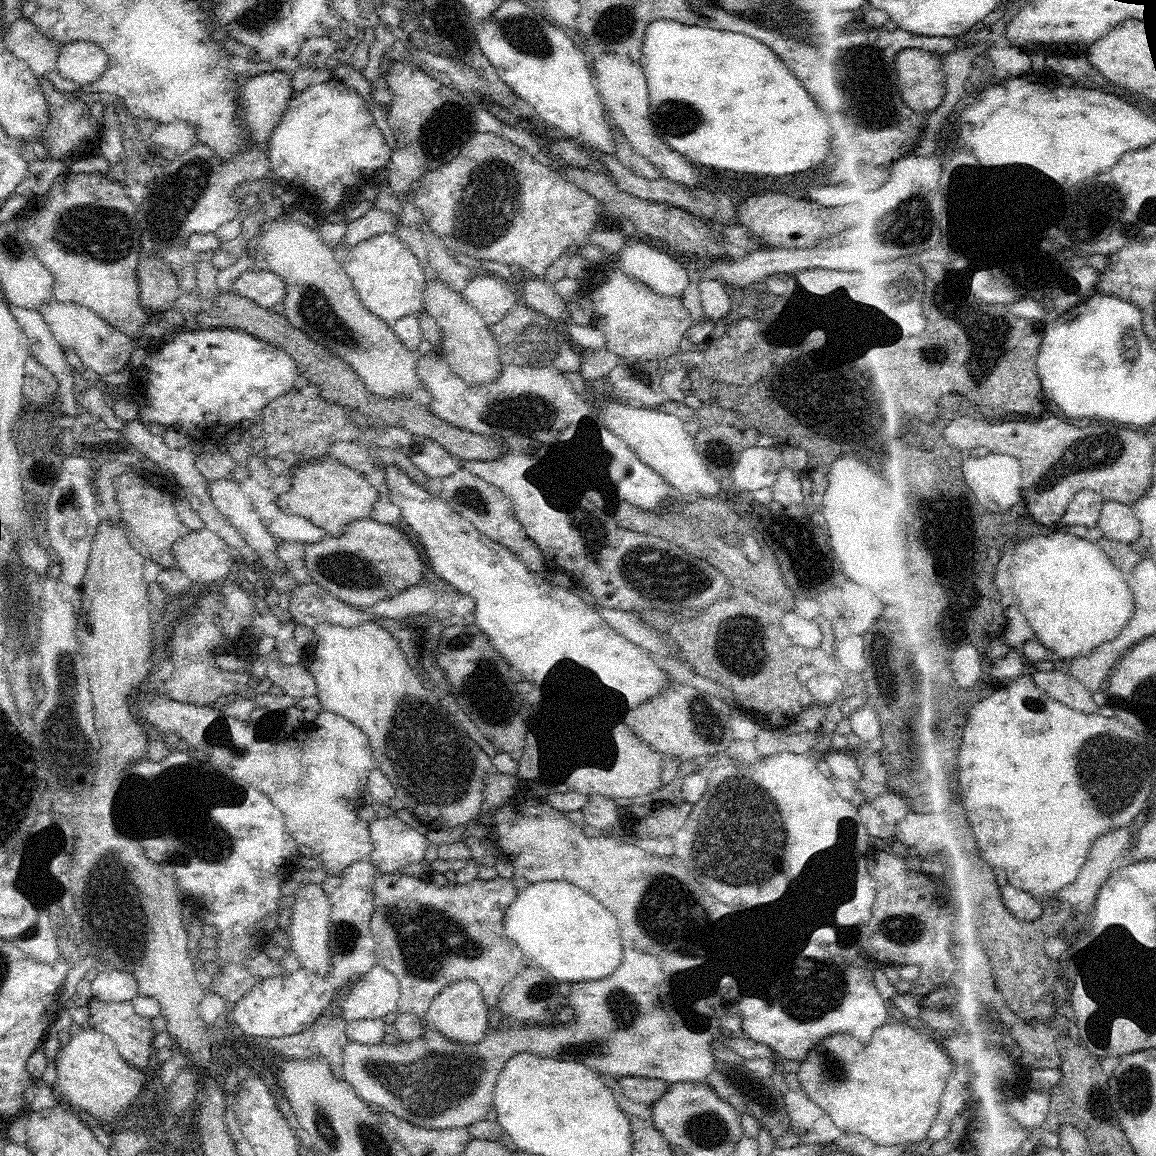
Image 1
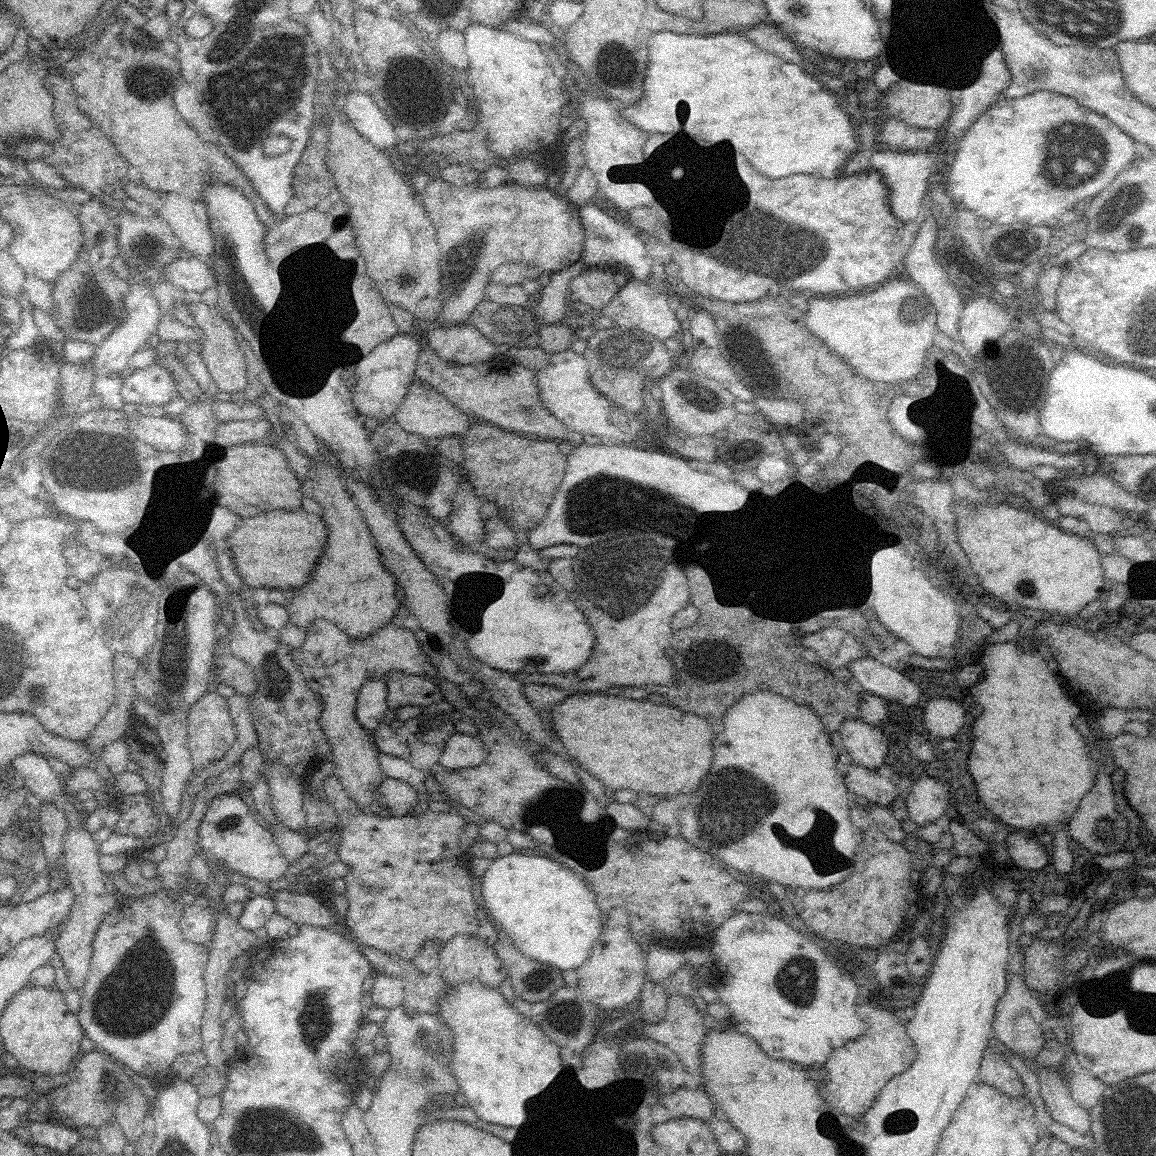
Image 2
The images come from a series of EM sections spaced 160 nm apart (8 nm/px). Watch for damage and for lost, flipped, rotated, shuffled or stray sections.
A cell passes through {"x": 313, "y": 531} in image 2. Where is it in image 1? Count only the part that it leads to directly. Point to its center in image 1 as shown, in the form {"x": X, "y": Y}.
{"x": 373, "y": 562}

